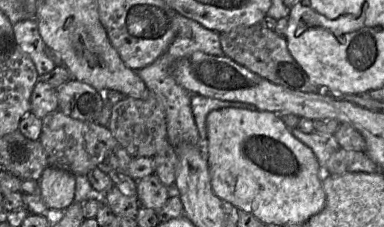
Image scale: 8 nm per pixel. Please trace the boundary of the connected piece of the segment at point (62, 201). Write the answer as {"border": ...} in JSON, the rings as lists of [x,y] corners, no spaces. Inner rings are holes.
{"border":[[[48,166],[38,180],[39,194],[48,209],[65,210],[74,202],[76,175]]]}

